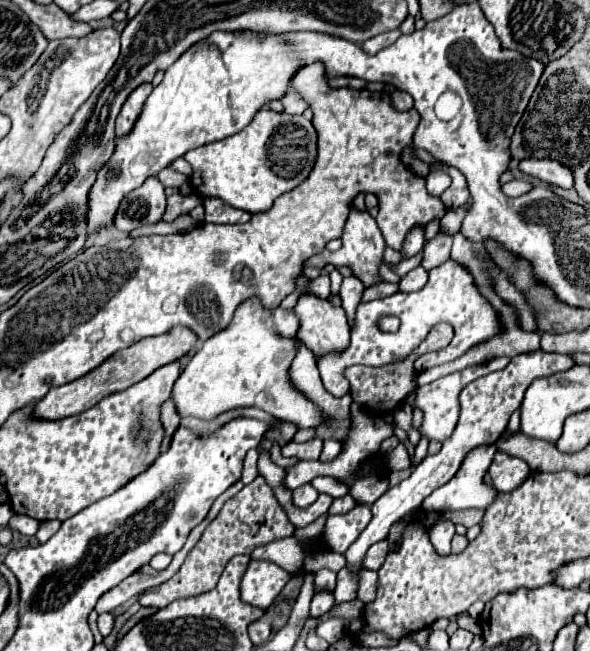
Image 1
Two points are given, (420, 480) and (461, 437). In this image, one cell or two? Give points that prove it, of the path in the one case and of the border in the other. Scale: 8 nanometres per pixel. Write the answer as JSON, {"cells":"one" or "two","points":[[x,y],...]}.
{"cells":"one","points":[[439,458]]}

